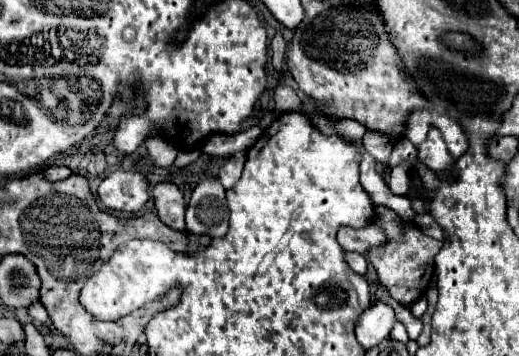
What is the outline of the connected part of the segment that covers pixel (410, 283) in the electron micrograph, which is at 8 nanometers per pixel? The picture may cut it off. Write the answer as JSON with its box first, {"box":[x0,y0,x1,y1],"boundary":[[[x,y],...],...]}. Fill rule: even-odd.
{"box":[367,207,441,305],"boundary":[[[375,207],[375,225],[379,225],[387,237],[389,243],[381,247],[373,247],[367,253],[369,263],[375,267],[379,285],[385,287],[391,297],[401,305],[413,305],[417,299],[421,299],[429,287],[431,275],[435,271],[435,255],[441,251],[441,241],[435,241],[427,237],[421,229],[417,229],[413,223],[403,223],[397,213],[393,213],[387,207]]]}

